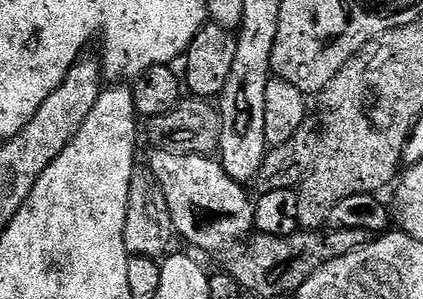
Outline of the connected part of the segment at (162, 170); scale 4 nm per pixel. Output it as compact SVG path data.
M157 151L155 155L151 179L166 194L172 226L179 239L181 236L186 243L205 248L208 252L220 252L227 244L239 245L253 231L256 222L253 197L248 197L244 189L247 187L241 181L226 174L219 159L212 156L184 156L180 152Z

